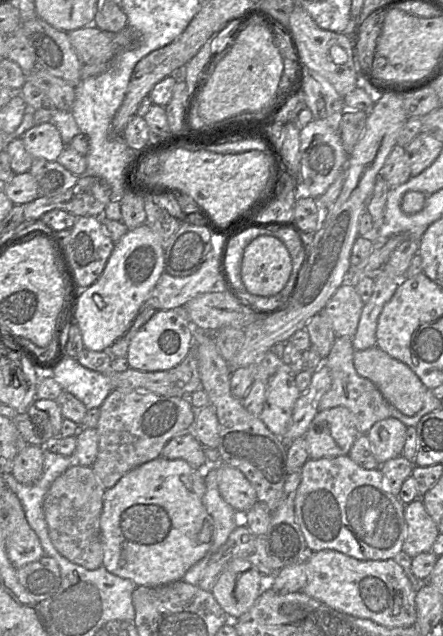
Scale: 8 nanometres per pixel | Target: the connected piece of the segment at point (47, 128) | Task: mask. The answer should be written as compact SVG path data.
M52 122L34 125L21 136L24 146L33 158L57 160L67 147L60 132Z

